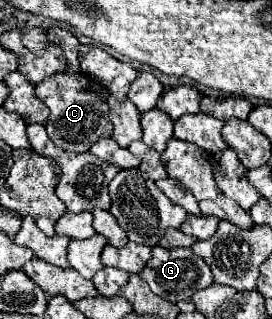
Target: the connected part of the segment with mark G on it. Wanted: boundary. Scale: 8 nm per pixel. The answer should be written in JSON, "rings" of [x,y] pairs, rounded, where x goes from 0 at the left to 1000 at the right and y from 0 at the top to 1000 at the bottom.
{"rings":[[[563,774],[563,799],[511,856],[511,868],[555,900],[555,912],[629,950],[702,937],[702,925],[732,906],[761,906],[783,887],[783,862],[754,818],[724,806],[702,781],[599,781],[599,774]]]}

